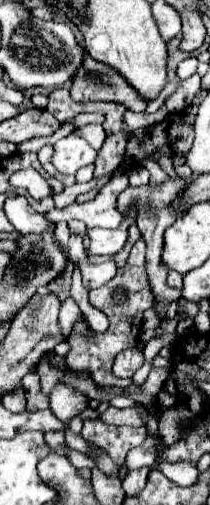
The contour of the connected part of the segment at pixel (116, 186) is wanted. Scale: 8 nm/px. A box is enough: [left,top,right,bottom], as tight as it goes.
[46,171,130,229]

